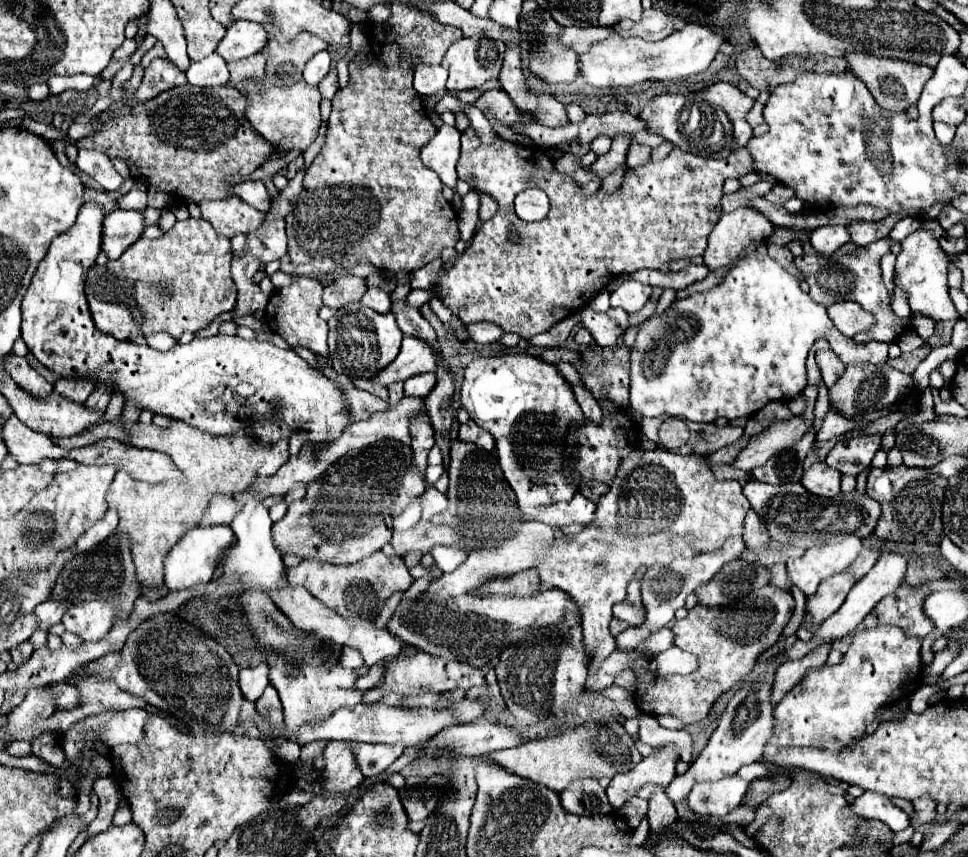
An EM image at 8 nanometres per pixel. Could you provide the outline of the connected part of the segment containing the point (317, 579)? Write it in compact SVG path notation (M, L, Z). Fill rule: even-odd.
M374 552L372 556L356 564L340 566L322 560L302 560L296 568L288 570L288 582L292 586L306 588L314 598L336 610L346 620L374 620L382 610L384 602L394 592L408 590L414 578L410 576L400 556L386 556L384 552Z

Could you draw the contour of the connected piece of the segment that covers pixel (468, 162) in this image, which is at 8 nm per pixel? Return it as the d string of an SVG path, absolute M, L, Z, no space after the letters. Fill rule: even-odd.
M468 126L462 132L458 176L470 186L498 200L500 210L494 214L494 218L490 218L476 230L472 246L468 246L466 252L458 256L454 266L444 272L438 282L438 298L462 320L462 324L490 320L492 324L498 324L504 332L514 332L522 338L542 334L562 318L582 310L586 306L586 294L590 304L590 300L600 294L602 288L606 288L614 278L626 272L634 272L640 268L658 270L660 266L678 258L702 256L706 250L708 234L720 220L718 204L722 198L724 180L750 172L752 160L746 148L738 148L722 160L704 158L674 148L668 158L660 162L650 162L638 170L630 170L624 184L614 194L596 192L592 196L586 196L570 176L558 174L554 170L552 158L546 156L540 146L528 148L508 140L486 146ZM526 188L542 188L550 196L550 212L540 222L522 222L512 210L514 196ZM510 226L514 226L520 234L518 244L512 244L508 240Z

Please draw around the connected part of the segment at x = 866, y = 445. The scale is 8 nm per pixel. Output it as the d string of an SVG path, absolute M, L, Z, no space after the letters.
M858 436L852 440L840 440L826 456L826 464L840 470L842 474L858 476L866 470L880 448L880 436Z

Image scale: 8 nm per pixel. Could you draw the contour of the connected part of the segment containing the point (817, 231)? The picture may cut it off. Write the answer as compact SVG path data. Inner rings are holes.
M820 226L820 228L814 228L810 234L810 242L814 250L820 254L832 254L848 240L850 240L850 234L844 226Z

